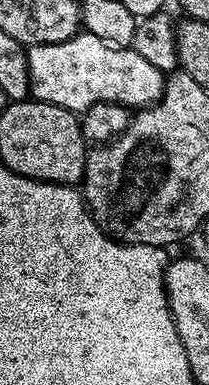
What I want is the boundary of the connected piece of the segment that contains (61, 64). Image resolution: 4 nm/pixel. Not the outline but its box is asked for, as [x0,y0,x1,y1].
[29,31,166,115]

